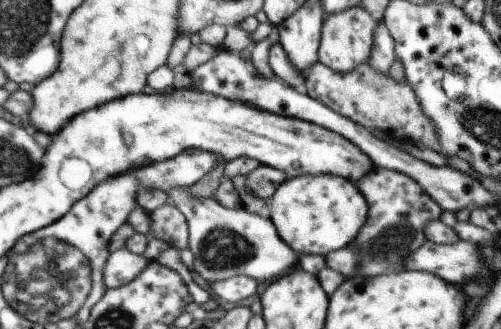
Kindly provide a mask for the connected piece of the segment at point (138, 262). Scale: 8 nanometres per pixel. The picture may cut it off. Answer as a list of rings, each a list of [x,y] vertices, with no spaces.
[[[126,248],[116,250],[108,256],[102,279],[107,288],[119,288],[130,283],[136,275],[148,267],[151,262],[143,255],[134,255]]]

